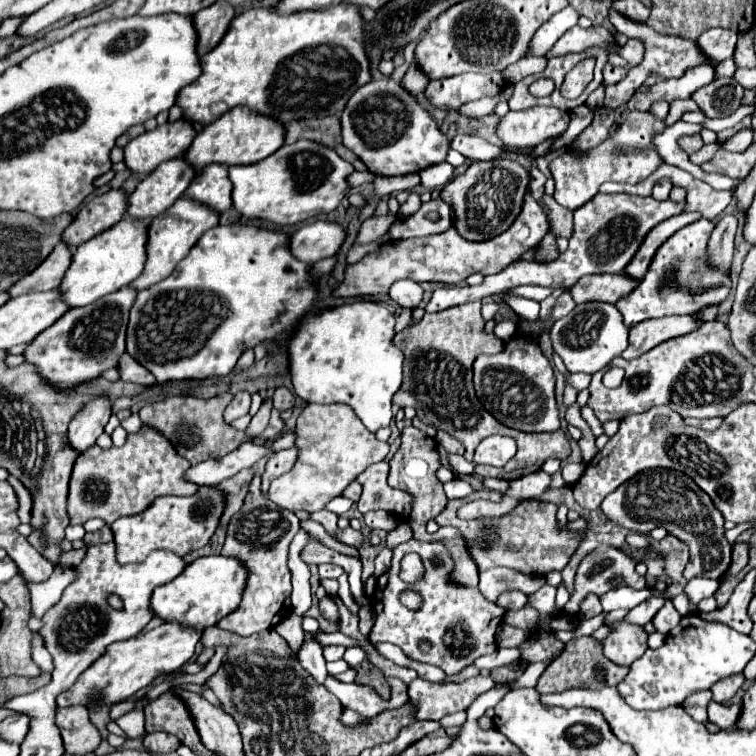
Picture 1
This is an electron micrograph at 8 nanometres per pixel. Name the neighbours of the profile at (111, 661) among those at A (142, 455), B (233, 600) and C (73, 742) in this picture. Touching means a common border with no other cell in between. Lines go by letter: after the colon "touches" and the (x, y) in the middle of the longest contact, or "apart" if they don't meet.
A: apart
B: touches (184, 625)
C: touches (73, 704)

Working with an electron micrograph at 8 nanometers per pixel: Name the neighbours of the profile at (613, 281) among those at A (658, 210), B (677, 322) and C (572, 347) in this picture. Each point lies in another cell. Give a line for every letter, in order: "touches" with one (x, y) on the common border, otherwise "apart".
A: touches (596, 273)
B: apart
C: touches (597, 301)

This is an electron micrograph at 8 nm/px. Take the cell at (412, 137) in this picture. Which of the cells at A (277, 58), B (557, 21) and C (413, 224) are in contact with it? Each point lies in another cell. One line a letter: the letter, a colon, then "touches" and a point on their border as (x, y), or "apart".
A: touches (352, 94)
B: apart
C: apart

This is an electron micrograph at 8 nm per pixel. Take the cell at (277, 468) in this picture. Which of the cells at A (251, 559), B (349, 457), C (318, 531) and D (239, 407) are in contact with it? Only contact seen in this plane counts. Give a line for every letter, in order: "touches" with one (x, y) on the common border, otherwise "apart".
A: touches (261, 486)
B: touches (287, 471)
C: apart
D: apart

